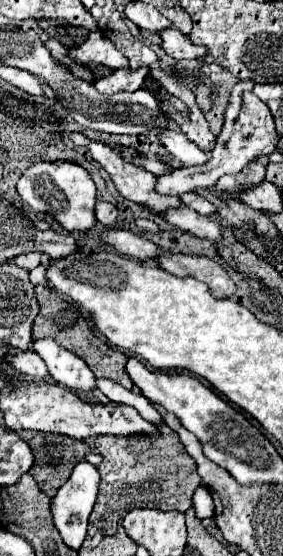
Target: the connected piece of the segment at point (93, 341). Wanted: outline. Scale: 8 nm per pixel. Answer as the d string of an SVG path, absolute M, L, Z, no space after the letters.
M37 285L35 287L35 295L39 301L39 315L33 323L33 341L37 339L55 339L63 349L79 355L81 359L85 359L85 363L93 369L95 377L103 377L103 379L111 379L119 385L123 385L125 389L133 389L133 383L129 379L129 375L125 373L125 365L127 365L127 355L119 349L113 349L107 341L101 341L101 337L97 337L91 329L89 319L81 313L79 307L75 307L73 303L65 301L59 293L51 291L49 287Z

